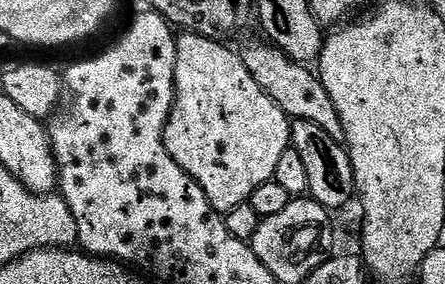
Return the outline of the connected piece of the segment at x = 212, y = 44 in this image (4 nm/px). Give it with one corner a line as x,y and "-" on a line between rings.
182,31
177,36
176,81
174,82
174,108
166,122
162,142
168,153
188,177
192,177
204,189
211,208
225,213
236,209
236,205
249,203
252,193
260,185
271,182
276,173
276,164
284,157
290,146
291,118
256,85
256,77
248,73
241,54
230,45
217,39
209,39
191,31

